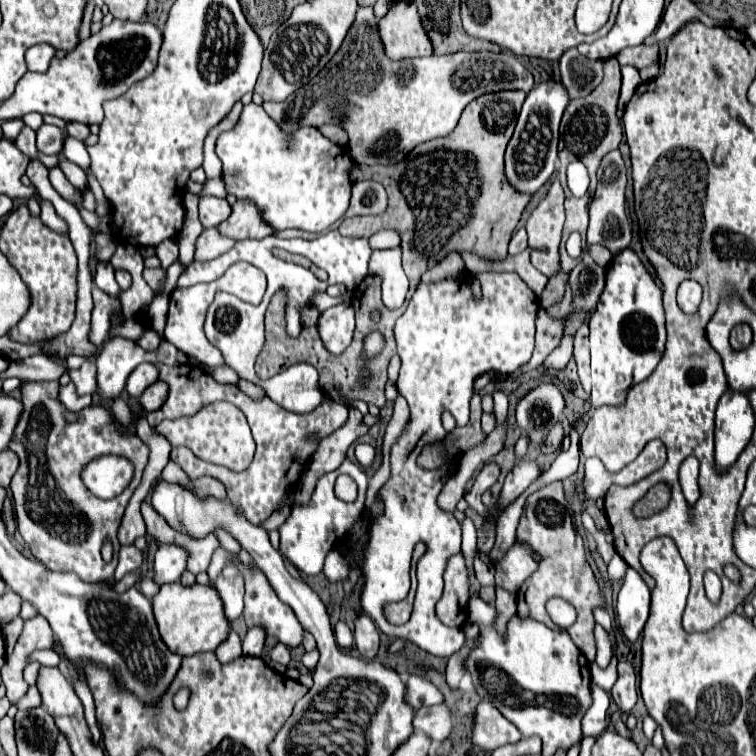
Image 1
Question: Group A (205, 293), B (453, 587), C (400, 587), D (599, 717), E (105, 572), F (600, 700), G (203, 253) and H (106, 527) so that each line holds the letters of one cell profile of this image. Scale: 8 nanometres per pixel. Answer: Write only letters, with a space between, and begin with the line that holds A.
A
B
C
D F
E H
G

